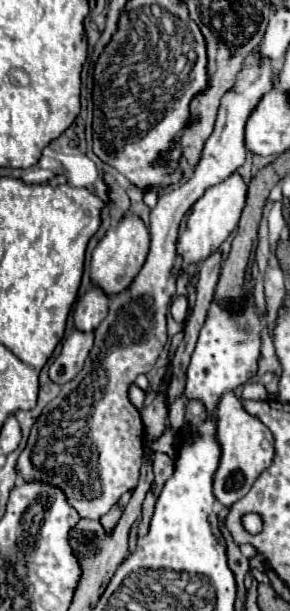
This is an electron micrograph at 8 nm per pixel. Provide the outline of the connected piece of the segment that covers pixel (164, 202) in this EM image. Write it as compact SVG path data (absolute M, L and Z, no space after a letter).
M256 58L244 64L234 90L222 98L214 132L206 140L194 176L176 190L160 196L156 208L150 212L152 242L142 270L126 292L110 298L108 316L94 330L94 346L84 368L72 382L62 386L58 398L46 404L32 426L28 446L18 458L16 474L20 474L24 482L44 482L60 488L80 518L104 516L124 492L138 484L144 456L144 424L140 412L128 400L128 386L138 374L152 370L166 344L166 314L172 294L176 292L178 270L182 268L182 258L176 254L178 226L186 210L202 196L202 190L222 182L244 162L244 124L258 104L258 98L270 90L270 72L272 64L262 64Z

